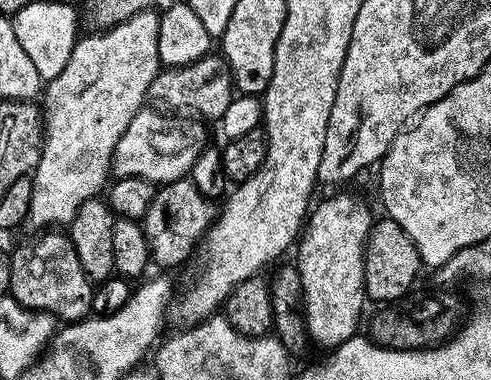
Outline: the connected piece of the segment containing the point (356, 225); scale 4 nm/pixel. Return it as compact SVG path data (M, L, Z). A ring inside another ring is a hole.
M340 193L322 202L306 218L298 238L294 264L302 279L304 324L315 344L317 341L320 345L335 347L357 336L360 312L366 306L364 244L373 224L374 216L367 203L359 201L352 193Z

